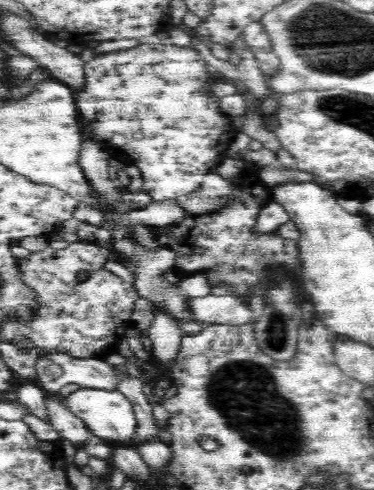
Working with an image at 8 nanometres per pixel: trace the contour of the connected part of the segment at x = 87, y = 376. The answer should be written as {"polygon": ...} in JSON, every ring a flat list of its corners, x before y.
{"polygon":[[47,351,36,360,36,381,48,395,55,396,67,384,115,390,118,371,107,359,77,358,67,351]]}

